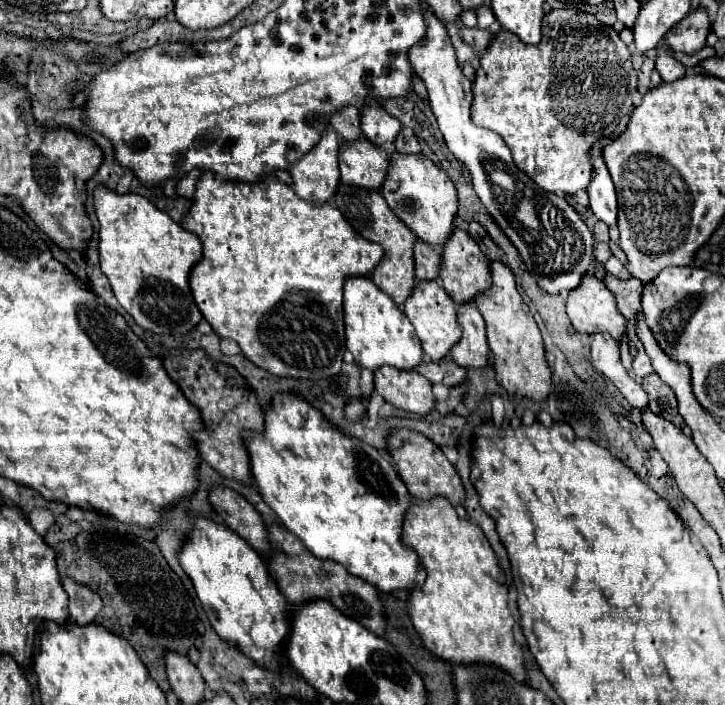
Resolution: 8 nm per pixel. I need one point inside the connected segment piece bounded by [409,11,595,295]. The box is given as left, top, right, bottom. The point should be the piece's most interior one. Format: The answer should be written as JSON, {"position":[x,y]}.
{"position":[554,242]}

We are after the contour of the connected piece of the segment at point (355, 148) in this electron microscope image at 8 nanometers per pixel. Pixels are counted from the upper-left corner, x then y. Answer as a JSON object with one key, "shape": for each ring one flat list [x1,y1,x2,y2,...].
{"shape":[[367,139,341,143,339,167,341,181,345,185,379,191,387,177,389,153,383,147,369,143]]}

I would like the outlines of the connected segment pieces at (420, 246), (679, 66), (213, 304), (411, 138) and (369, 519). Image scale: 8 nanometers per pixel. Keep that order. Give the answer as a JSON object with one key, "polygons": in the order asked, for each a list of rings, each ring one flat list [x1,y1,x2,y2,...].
{"polygons":[[[415,243,415,277,417,281,433,281,441,271,441,253,427,243]],[[661,41,659,47,657,47,655,69,659,71,659,75,661,75,661,79,663,79,665,83,671,83,671,81,675,81,675,79,681,79,681,77,687,73,687,69,685,69,683,63,679,63,671,53,663,51,663,41]],[[205,171,197,183,197,191,195,191,195,199,193,199,193,207,191,211,185,215,183,223,181,223,187,231,195,233,199,237,199,241,203,243,203,259,193,267,189,283,191,283,191,293,195,297,195,303,199,307,199,311,203,313,203,317,207,319,207,323,213,327,213,331,219,337,227,337,233,339,243,355,253,361,257,367,279,375,279,377,299,377,299,379,323,379,323,377,333,377,341,371,343,365,343,353,345,353,345,327,343,327,343,285,349,277,367,277,371,275,371,271,379,265,379,261,385,255,385,249,377,243,369,243,365,239,361,239,353,227,349,227,349,223,345,223,343,215,337,211,337,207,333,207,331,203,309,203,301,197,295,195,295,191,277,181,275,177,267,177,261,183,223,183,221,179,217,179,211,171]],[[403,127,403,129,401,129,401,135,399,135,397,141,395,141,395,151,397,151,397,153,405,153,405,155,421,153,419,141,417,141,415,133,413,133,409,127]],[[291,393,273,395,271,411,265,411,265,431,245,433,245,439,251,455,251,473,263,501,315,557,341,563,351,575,365,579,385,593,401,589,409,591,425,581,425,569,421,567,417,553,401,541,403,521,411,507,411,495,403,479,391,467,391,461,383,457,381,451,345,437,301,395]]]}

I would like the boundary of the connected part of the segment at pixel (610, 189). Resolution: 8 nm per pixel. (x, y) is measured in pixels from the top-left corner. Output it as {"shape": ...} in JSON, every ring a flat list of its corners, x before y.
{"shape":[[595,143,589,149,589,159,593,163,593,179,587,187,591,199,591,211,595,219,605,221,609,227,617,223,617,195,611,181,611,175,601,157,601,143]]}

